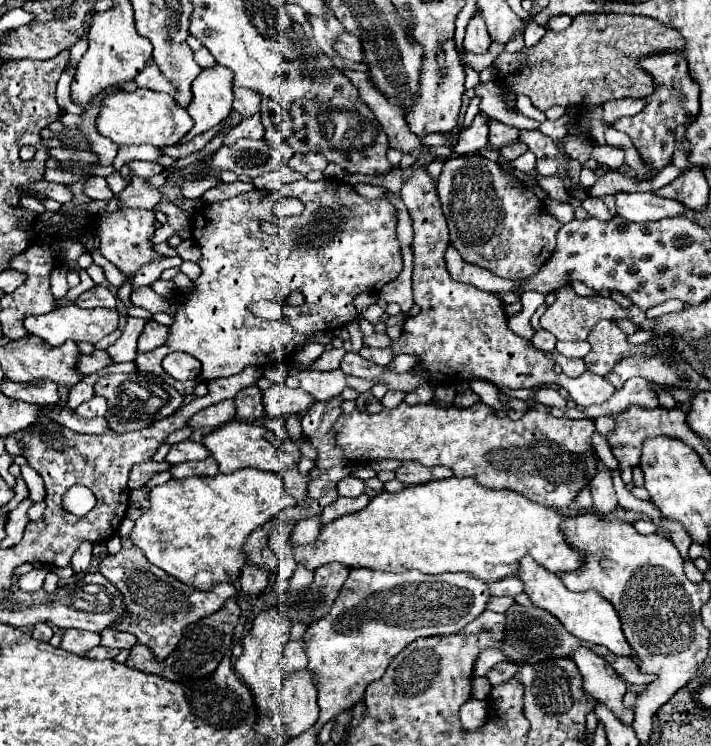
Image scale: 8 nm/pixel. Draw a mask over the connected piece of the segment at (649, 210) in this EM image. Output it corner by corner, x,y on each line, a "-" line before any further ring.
618,193
616,195
618,215
634,221
660,221
664,217
676,217
686,213
686,205
676,199
658,197
656,193

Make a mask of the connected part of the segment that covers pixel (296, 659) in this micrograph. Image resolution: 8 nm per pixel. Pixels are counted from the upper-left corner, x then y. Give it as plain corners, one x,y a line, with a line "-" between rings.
288,639
284,645
284,657
282,657
282,669
284,673
294,673
298,669
304,669
308,665
308,657
304,651
304,639

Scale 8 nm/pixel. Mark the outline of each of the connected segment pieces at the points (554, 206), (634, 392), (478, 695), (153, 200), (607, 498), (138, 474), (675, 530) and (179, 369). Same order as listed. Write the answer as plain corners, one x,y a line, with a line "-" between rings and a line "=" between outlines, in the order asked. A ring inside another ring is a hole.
554,199
544,201
545,208
549,213
558,219
562,224
566,224
574,219
574,208
570,204
558,203
=
632,377
630,381
624,383
622,389
618,389
606,403
602,405
592,405
584,409
584,415
588,419
598,419
602,415
612,415
626,411
630,405
640,405
640,407
658,407
658,397
650,389
650,383
642,377
=
473,677
472,696
479,700
486,700
490,696
491,685
486,677
=
132,177
128,187
118,195
118,209
154,209
162,193
152,189
144,179
=
606,465
602,469
598,469
598,477
594,477
594,481
590,481
590,491
592,491
592,499
594,499
594,509
600,517
608,517
610,513
616,511
618,501
616,501
610,471
=
144,461
144,463
138,463
132,467
130,471
130,489
138,489
142,487
146,481
150,481
154,475
162,473
162,471
170,471
170,463
162,461
162,463
156,463
156,461
=
664,519
662,525
664,525
664,529
670,533
670,539
672,539
672,543
678,547
678,551
680,551
682,558
685,561
691,560
688,550
690,543
692,543
692,539
690,539
688,533
684,531
684,527
682,527
680,523
676,523
676,521
668,521
668,519
=
184,352
170,353
163,359
162,366
166,373
181,381
194,379
201,372
201,363

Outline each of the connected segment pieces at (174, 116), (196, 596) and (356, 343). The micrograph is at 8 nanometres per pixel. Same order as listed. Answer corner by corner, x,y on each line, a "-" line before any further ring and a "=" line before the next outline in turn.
136,89
132,93
118,91
102,101
102,111
96,117
96,129
100,135
112,139
116,145
176,145
190,129
192,117
174,97
152,89
=
138,547
122,549
118,555
104,557
100,563
100,571
104,577
114,581
118,589
122,589
122,595
126,597
126,609
134,613
134,617
130,617
126,625
118,625
118,629
134,633
138,637
138,643
150,645
150,651
156,653
158,659
166,659
172,653
178,643
178,631
220,611
230,597
238,595
238,589
232,583
216,585
212,591
196,591
170,577
166,571
150,565
=
358,321
348,323
348,331
350,331
350,335
352,335
352,339
350,339
350,343
352,343
350,351
358,353
358,351
364,347
364,343
362,343
362,331
358,329

